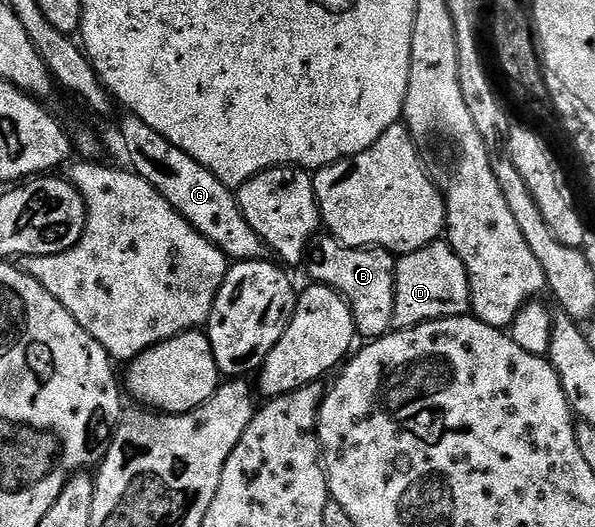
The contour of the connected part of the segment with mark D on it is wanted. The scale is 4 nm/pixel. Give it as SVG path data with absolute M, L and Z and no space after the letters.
M438 241L397 259L394 328L417 327L432 319L449 319L470 311L469 274L448 242Z

